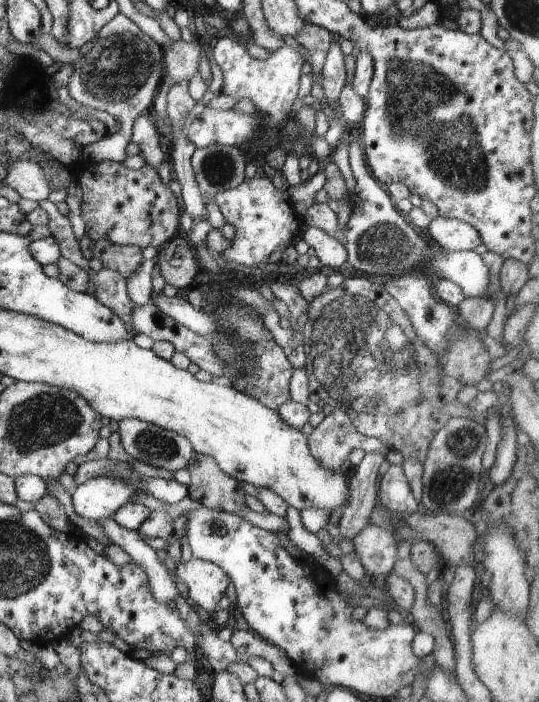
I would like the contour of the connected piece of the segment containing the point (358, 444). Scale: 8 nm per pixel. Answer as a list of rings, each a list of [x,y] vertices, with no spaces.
[[[334,409],[325,416],[307,438],[310,454],[330,470],[345,469],[348,455],[354,449],[362,449],[365,453],[382,452],[384,455],[389,450],[377,438],[362,436],[342,409]]]

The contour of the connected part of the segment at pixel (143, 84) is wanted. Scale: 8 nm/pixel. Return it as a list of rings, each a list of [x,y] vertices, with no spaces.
[[[119,12],[98,32],[98,36],[94,36],[94,40],[80,47],[80,57],[73,65],[75,71],[67,84],[70,96],[86,108],[104,110],[112,114],[118,123],[114,134],[108,132],[102,140],[83,147],[82,162],[124,162],[132,126],[142,110],[151,107],[161,85],[164,74],[161,45]]]

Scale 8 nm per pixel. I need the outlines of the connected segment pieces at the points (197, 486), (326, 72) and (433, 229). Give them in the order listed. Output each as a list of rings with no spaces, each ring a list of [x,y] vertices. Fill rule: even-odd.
[[[193,453],[186,467],[190,472],[188,496],[194,502],[240,517],[247,495],[241,482],[224,474],[210,456]]]
[[[333,40],[326,56],[326,62],[321,70],[324,76],[322,88],[324,88],[324,96],[328,98],[332,104],[339,104],[338,98],[346,83],[345,55],[340,49],[340,41]]]
[[[436,217],[426,227],[428,234],[446,250],[473,251],[482,244],[479,232],[467,222]]]

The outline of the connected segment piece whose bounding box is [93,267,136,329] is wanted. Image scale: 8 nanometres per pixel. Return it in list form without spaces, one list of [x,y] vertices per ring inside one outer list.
[[[104,267],[94,276],[94,296],[100,304],[104,304],[106,308],[110,308],[114,312],[115,316],[120,316],[122,322],[132,329],[132,310],[134,310],[134,304],[130,300],[128,290],[126,289],[126,278],[123,277],[119,272]]]

